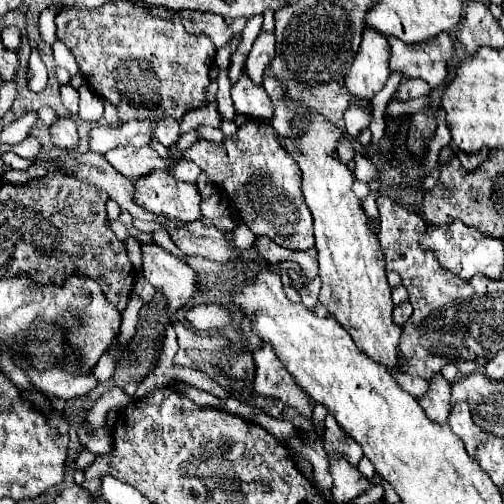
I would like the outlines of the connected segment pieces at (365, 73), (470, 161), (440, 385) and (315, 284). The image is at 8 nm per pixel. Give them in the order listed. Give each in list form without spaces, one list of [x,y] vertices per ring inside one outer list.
[[[365,29],[361,47],[345,79],[345,87],[353,97],[371,99],[385,87],[387,77],[389,77],[387,39],[373,29]]]
[[[459,153],[459,161],[463,165],[463,169],[467,171],[475,171],[481,163],[483,163],[485,155],[465,155],[465,153]]]
[[[435,375],[429,381],[429,393],[419,399],[419,405],[423,407],[425,415],[437,423],[437,425],[447,425],[447,415],[451,413],[451,385],[443,375]]]
[[[315,277],[311,283],[307,283],[307,285],[303,285],[303,287],[301,287],[299,295],[301,295],[303,303],[305,303],[309,309],[313,309],[313,307],[317,305],[319,289],[321,289],[321,279],[319,279],[319,277]]]

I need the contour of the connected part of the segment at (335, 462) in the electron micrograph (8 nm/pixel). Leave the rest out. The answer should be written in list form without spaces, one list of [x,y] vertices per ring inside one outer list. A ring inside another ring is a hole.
[[[343,457],[331,459],[331,475],[333,475],[333,501],[335,503],[349,503],[369,487],[373,487],[371,479],[365,479],[357,467],[349,465]]]

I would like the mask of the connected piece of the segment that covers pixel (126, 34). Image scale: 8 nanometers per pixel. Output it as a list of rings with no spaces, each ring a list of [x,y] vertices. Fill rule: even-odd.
[[[109,1],[99,9],[63,9],[63,13],[57,15],[55,23],[57,37],[75,55],[79,71],[83,73],[89,89],[95,91],[101,99],[113,103],[119,111],[121,121],[149,117],[155,117],[159,121],[163,117],[173,117],[181,121],[187,111],[203,103],[205,91],[211,83],[209,69],[213,65],[215,45],[207,35],[189,35],[175,11],[169,11],[167,17],[153,17],[151,13],[141,11],[133,1]]]

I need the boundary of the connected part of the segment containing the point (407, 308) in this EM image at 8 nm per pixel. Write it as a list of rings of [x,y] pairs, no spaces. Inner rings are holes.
[[[403,303],[403,305],[397,305],[395,309],[393,309],[393,321],[397,323],[397,325],[403,325],[409,317],[411,317],[411,303]]]

